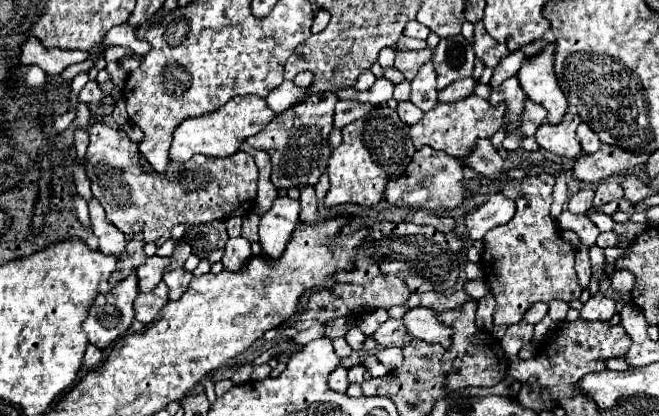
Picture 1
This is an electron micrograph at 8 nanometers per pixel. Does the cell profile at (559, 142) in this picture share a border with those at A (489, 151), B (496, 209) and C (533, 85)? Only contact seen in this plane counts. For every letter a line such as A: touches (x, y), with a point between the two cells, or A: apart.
A: apart
B: apart
C: touches (561, 119)

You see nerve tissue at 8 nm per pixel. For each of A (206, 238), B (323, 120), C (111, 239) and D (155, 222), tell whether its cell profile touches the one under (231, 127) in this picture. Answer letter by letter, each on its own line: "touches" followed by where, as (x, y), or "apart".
A: apart
B: touches (258, 132)
C: apart
D: touches (204, 155)

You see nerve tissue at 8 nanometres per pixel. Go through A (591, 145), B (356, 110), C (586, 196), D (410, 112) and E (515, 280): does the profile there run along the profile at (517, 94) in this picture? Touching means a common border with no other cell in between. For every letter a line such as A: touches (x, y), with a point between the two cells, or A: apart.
A: apart
B: apart
C: apart
D: apart
E: apart

